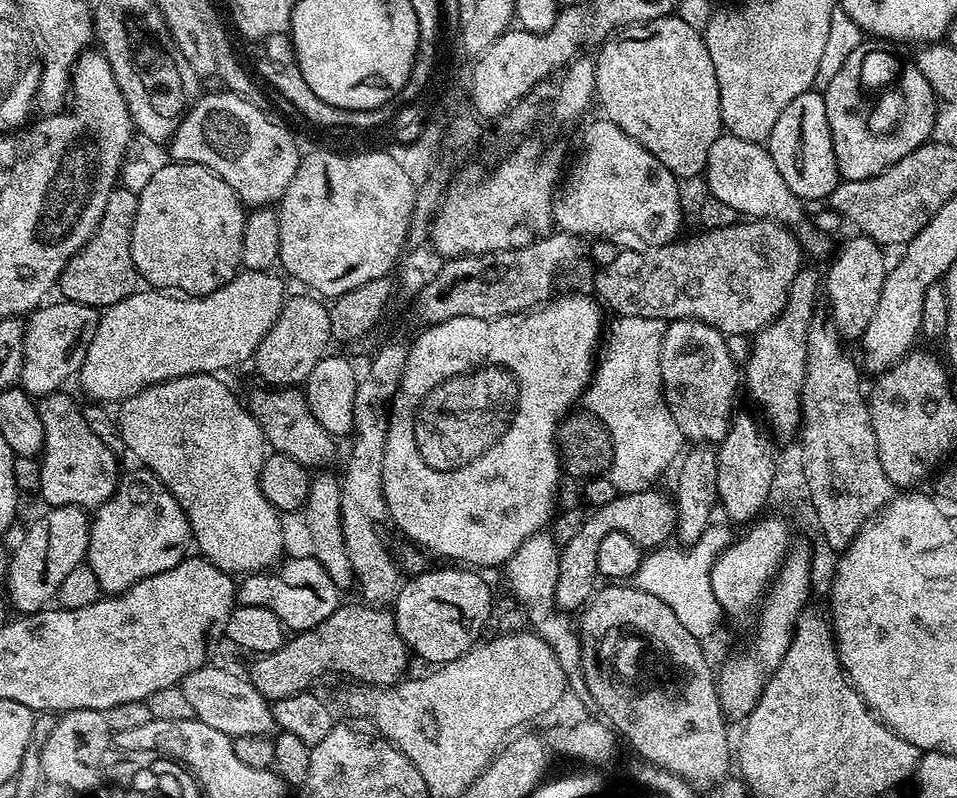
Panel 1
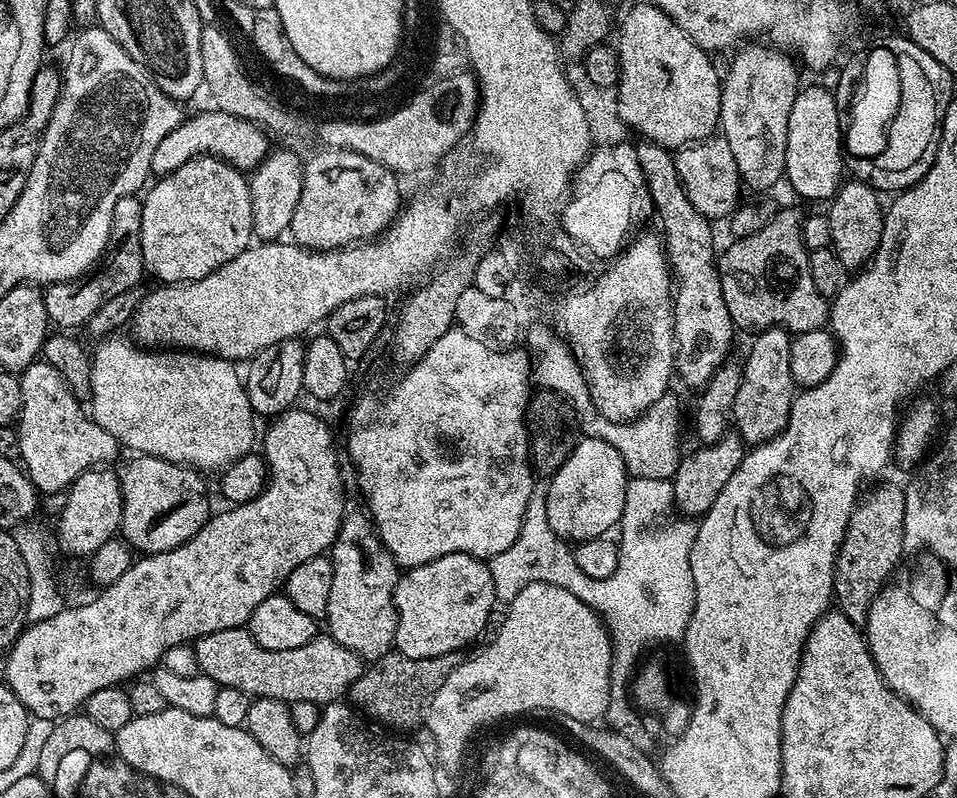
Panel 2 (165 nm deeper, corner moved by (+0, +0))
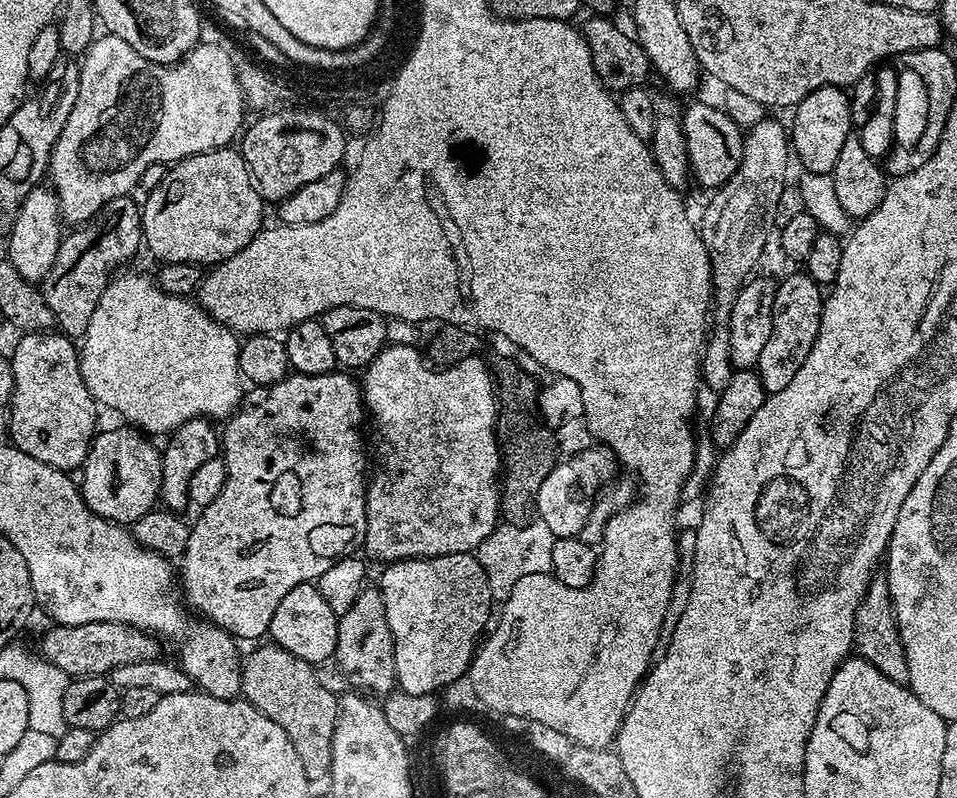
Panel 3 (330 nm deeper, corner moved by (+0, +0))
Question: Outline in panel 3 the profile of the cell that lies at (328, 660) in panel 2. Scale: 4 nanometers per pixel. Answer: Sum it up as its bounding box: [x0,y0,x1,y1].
[38,622,162,678]

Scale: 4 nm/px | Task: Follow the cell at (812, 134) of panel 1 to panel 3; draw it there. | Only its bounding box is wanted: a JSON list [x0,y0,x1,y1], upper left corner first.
[790,84,854,173]

